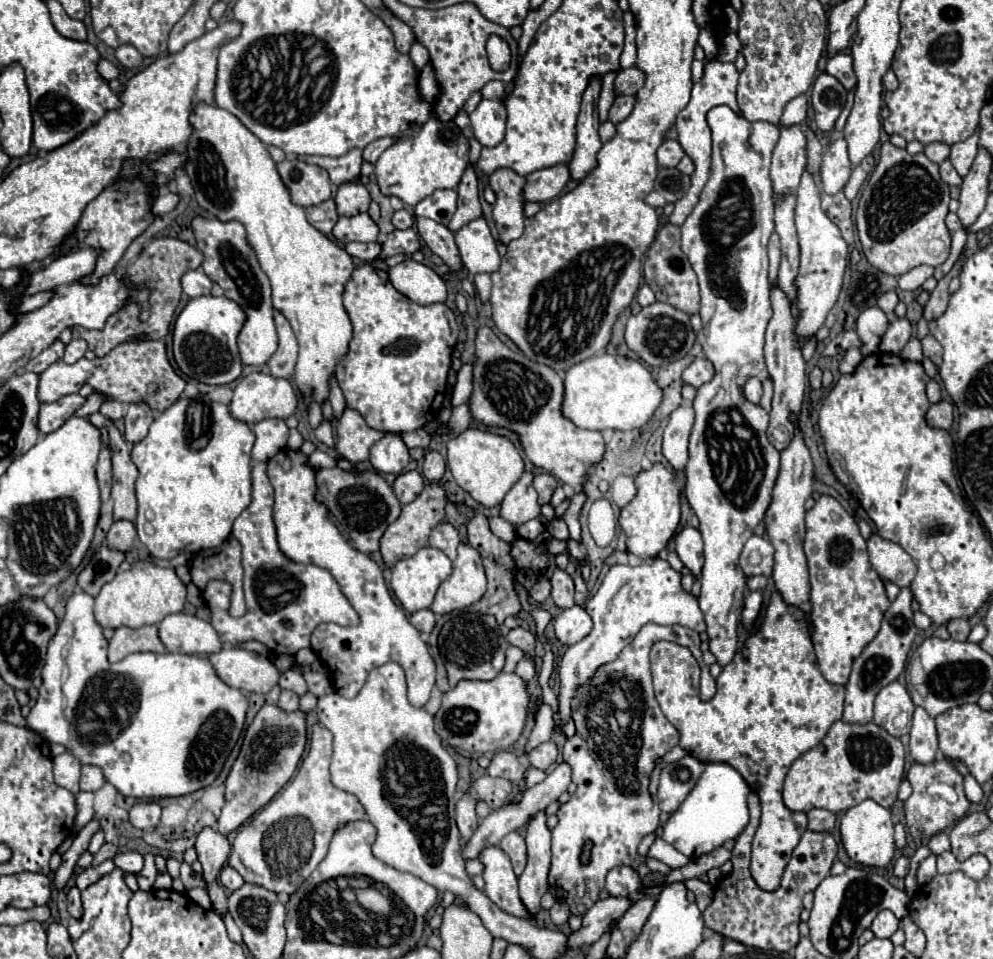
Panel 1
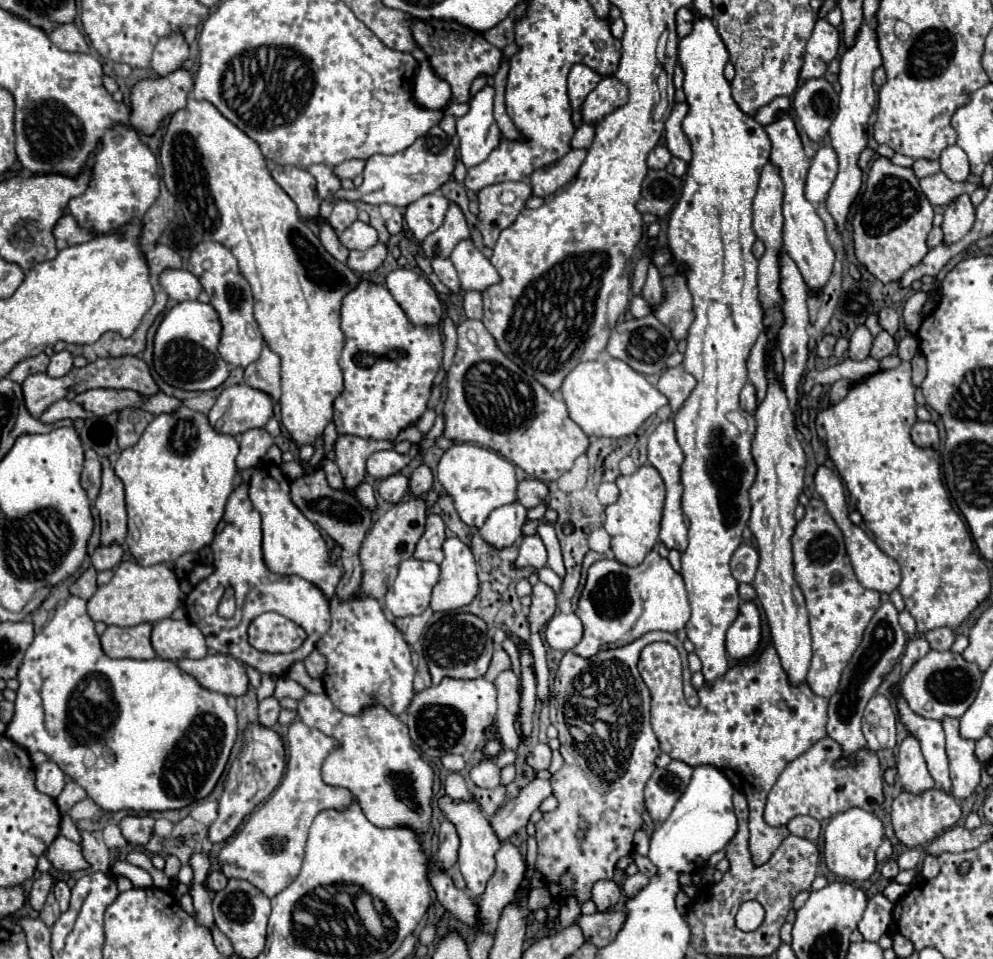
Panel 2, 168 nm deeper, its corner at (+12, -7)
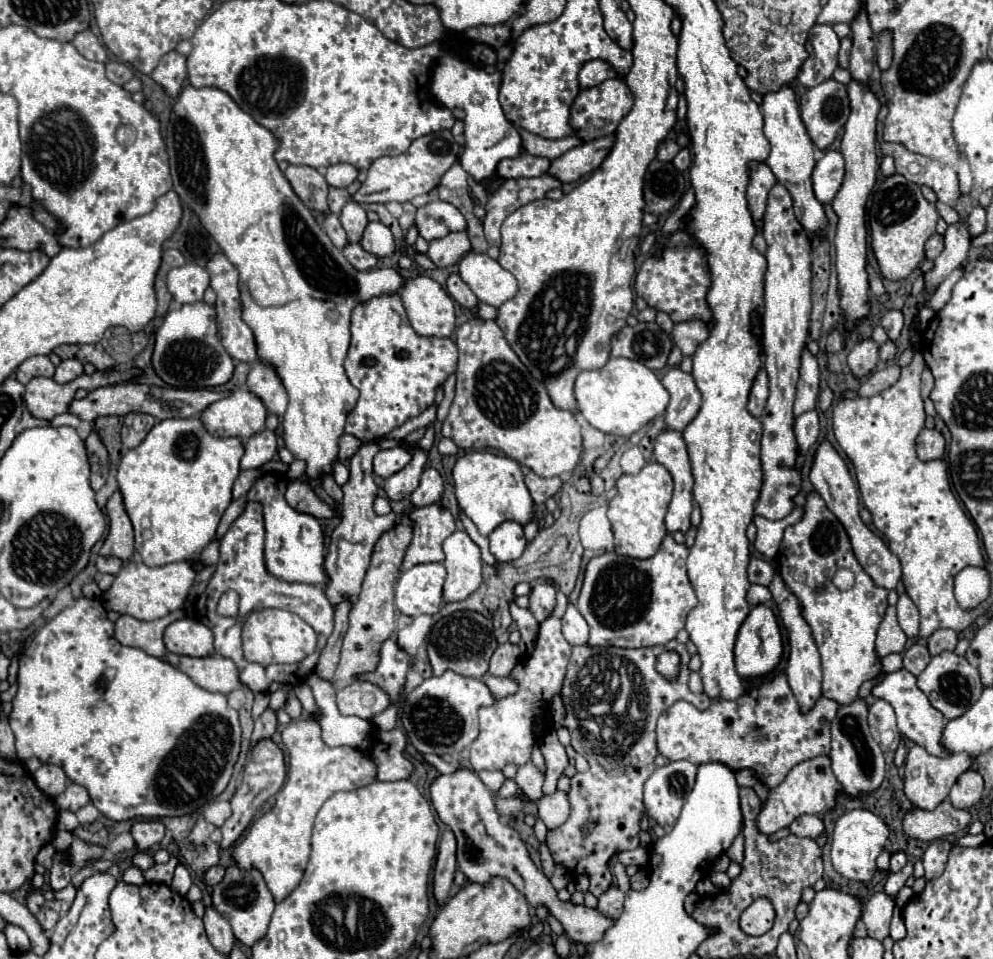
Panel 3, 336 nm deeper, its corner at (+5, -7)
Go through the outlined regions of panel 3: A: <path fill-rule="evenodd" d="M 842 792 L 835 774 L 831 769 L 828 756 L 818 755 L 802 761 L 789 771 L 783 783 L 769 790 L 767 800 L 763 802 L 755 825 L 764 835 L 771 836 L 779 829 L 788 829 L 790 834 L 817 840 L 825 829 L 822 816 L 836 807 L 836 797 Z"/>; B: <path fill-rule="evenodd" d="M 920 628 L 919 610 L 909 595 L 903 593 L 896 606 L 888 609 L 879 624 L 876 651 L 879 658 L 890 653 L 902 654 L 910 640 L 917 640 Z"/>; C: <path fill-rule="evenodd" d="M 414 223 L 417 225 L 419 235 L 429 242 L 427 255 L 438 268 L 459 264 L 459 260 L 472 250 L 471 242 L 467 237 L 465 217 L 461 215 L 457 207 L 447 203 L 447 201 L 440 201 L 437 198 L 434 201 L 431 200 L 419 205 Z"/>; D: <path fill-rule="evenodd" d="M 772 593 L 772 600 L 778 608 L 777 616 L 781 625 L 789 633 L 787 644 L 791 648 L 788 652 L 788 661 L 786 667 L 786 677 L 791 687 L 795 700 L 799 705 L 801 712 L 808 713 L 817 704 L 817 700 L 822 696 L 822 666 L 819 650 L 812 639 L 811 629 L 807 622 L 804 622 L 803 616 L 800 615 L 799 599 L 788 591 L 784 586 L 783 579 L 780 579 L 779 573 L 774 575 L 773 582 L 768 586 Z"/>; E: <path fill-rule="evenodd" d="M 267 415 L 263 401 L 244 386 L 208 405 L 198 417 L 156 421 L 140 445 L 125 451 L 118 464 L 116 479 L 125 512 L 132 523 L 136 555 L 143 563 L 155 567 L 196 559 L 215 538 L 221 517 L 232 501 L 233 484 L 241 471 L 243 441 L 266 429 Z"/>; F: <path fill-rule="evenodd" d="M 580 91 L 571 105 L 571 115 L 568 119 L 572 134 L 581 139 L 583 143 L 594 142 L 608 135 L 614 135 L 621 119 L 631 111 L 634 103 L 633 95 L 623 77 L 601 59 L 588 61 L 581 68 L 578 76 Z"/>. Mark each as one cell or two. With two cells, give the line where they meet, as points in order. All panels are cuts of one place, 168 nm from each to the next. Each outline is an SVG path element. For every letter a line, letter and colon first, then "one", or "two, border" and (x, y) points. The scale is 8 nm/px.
A: two, border (821, 816), (819, 814), (803, 813), (797, 816), (787, 828)
B: two, border (896, 606), (895, 612), (898, 624), (909, 640)
C: two, border (465, 231), (456, 230), (429, 242)
D: one
E: two, border (200, 416), (204, 428), (211, 435), (215, 437), (235, 436), (242, 441)
F: two, border (618, 77), (607, 78), (593, 86), (580, 89)

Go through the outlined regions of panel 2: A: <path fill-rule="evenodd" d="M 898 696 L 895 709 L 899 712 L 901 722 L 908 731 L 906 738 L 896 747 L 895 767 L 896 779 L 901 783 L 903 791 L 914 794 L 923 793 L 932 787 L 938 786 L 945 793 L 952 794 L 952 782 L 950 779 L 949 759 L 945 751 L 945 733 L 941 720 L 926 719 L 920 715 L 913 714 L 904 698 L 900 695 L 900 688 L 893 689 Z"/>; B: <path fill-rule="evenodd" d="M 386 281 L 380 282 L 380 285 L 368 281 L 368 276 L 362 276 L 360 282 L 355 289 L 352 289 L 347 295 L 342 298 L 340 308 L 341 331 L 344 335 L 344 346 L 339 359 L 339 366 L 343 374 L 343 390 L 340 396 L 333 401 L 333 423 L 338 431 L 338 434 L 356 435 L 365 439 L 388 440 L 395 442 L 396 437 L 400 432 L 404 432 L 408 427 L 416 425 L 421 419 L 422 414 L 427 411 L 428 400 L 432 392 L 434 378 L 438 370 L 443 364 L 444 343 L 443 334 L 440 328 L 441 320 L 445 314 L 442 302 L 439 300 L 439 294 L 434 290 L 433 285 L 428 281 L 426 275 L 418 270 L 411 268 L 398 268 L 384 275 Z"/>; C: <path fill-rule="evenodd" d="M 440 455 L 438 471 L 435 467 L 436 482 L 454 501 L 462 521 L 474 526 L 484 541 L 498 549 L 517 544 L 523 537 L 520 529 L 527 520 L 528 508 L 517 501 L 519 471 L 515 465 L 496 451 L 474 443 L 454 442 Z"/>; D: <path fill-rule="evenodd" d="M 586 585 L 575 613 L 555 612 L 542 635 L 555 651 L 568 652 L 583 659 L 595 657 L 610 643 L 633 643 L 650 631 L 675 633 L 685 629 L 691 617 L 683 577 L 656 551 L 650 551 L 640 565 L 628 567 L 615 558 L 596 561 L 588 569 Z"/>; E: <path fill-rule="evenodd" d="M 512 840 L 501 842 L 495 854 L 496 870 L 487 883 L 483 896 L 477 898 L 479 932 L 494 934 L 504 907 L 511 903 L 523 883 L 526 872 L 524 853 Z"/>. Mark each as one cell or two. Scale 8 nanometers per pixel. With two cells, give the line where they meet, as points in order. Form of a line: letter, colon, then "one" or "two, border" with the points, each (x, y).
A: two, border (908, 732), (911, 732), (919, 740), (921, 755), (926, 764), (927, 771), (936, 785)
B: two, border (383, 282), (383, 285), (393, 299), (413, 322), (422, 325), (436, 324), (439, 326)
C: two, border (516, 500), (498, 506), (476, 529)
D: two, border (574, 614), (581, 623), (582, 635), (581, 639), (572, 649)
E: one

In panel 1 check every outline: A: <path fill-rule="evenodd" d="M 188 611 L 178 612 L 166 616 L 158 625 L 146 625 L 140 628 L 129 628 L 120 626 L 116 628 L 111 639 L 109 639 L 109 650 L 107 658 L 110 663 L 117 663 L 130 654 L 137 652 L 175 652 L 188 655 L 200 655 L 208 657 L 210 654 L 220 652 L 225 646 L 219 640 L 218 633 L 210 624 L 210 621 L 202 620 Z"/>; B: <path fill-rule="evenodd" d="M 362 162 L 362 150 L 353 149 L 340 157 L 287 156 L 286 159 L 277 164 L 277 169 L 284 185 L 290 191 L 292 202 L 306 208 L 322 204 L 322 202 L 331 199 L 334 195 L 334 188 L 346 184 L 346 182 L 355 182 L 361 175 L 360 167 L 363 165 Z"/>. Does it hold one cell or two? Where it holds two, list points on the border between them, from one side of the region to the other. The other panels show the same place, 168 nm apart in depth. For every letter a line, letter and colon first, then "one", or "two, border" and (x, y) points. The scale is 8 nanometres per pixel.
A: two, border (157, 625), (159, 639), (167, 651)
B: two, border (300, 159), (319, 165), (328, 174), (329, 181), (334, 187)

